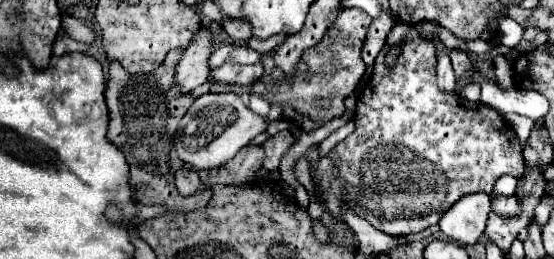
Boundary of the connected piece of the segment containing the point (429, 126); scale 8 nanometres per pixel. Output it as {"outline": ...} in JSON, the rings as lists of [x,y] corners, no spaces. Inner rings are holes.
{"outline":[[[395,24],[387,36],[385,48],[379,52],[373,72],[367,78],[359,98],[357,98],[357,116],[355,130],[339,142],[327,158],[319,160],[321,188],[317,182],[319,196],[323,200],[333,198],[335,192],[335,218],[341,216],[341,200],[343,196],[353,200],[353,210],[361,218],[369,220],[377,230],[401,236],[415,234],[425,230],[431,224],[437,224],[439,218],[463,196],[473,192],[491,194],[495,182],[503,174],[521,176],[523,160],[521,160],[521,142],[513,128],[505,122],[505,118],[493,108],[483,104],[467,102],[463,96],[447,94],[437,88],[437,52],[435,44],[421,38],[415,28]],[[405,40],[403,52],[393,70],[385,68],[385,54],[391,46]],[[335,158],[345,158],[337,168]]]}

